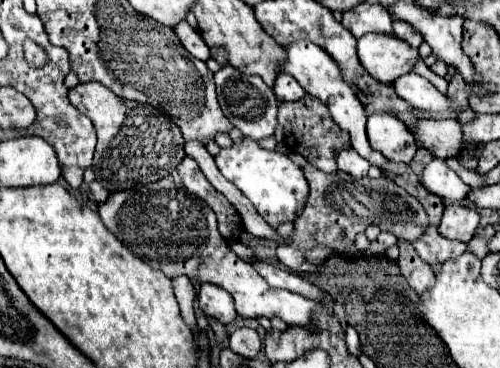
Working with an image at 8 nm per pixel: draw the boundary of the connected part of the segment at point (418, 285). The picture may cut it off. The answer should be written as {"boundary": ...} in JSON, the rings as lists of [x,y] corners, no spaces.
{"boundary":[[[398,241],[398,249],[400,249],[400,257],[398,257],[398,267],[402,271],[402,275],[406,277],[406,281],[412,285],[412,289],[422,295],[426,289],[430,289],[434,285],[434,271],[428,263],[424,263],[414,247],[408,241]]]}

